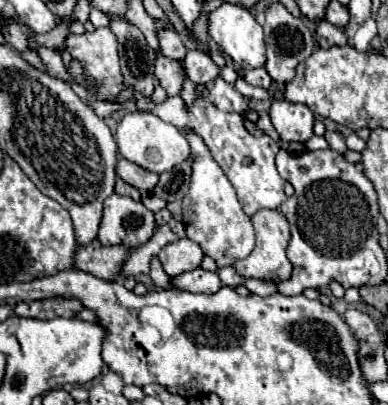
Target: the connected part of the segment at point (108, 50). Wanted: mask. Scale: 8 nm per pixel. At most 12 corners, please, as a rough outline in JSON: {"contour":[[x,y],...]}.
{"contour":[[110,27],[68,35],[64,47],[100,83],[94,99],[122,89]]}

